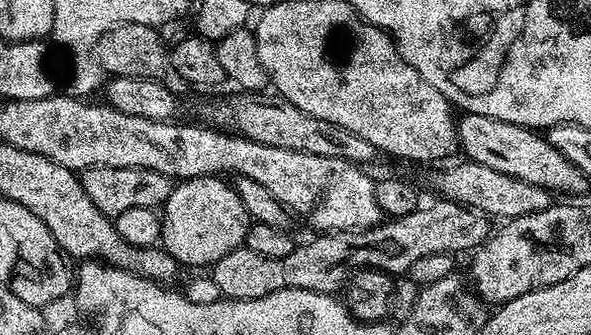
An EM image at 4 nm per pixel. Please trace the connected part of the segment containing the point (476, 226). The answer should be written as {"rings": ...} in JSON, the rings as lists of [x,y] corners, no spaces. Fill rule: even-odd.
{"rings":[[[435,198],[432,204],[426,204],[404,216],[384,219],[374,228],[315,234],[304,244],[296,243],[294,250],[285,254],[285,258],[261,258],[261,254],[253,254],[253,250],[246,246],[238,248],[210,265],[209,279],[217,286],[220,297],[228,300],[265,298],[265,294],[286,288],[331,294],[336,291],[338,268],[347,268],[352,264],[355,270],[378,268],[388,274],[406,274],[417,258],[429,258],[429,254],[467,254],[492,235],[492,221],[482,212],[442,198]]]}

